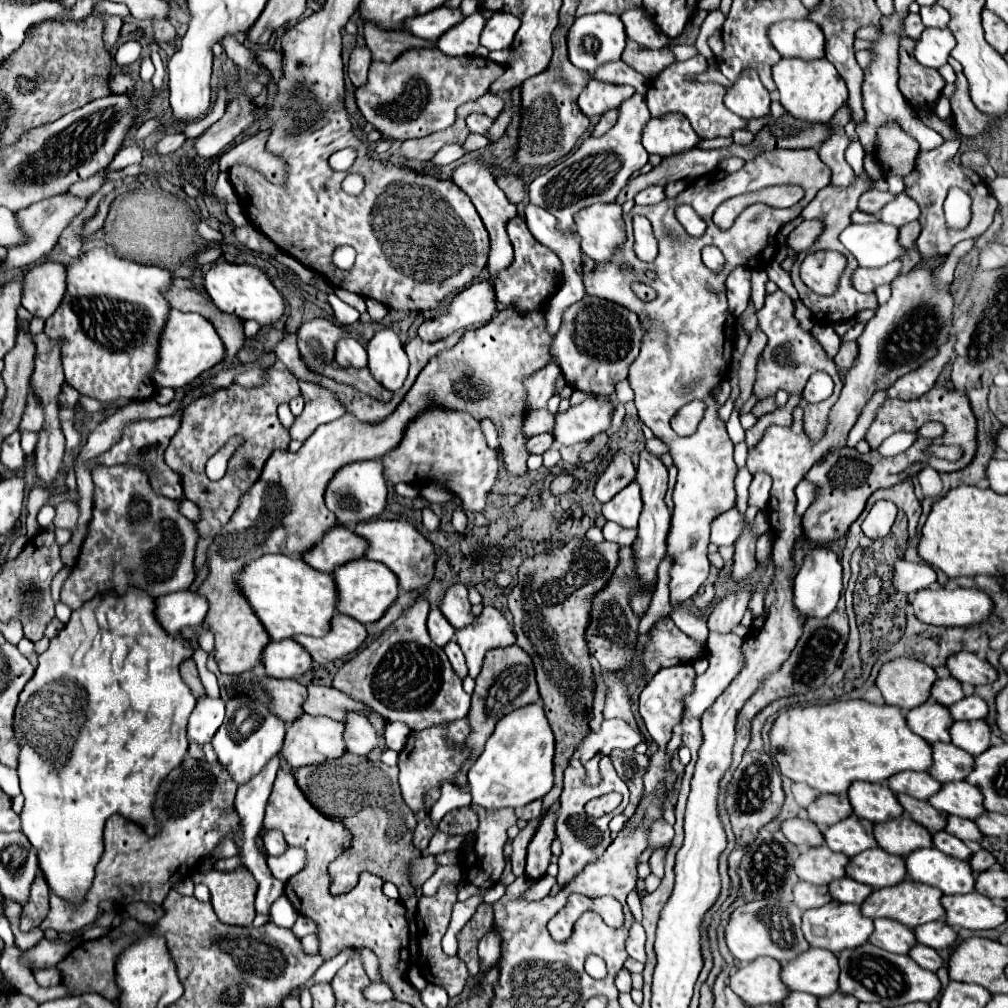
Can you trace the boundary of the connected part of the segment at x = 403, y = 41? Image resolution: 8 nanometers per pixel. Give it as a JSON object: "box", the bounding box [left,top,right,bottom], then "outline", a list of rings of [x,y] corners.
{"box":[365,24,435,64],"outline":[[[365,24],[365,40],[373,60],[385,64],[393,62],[393,58],[401,56],[409,48],[435,48],[435,42],[421,42],[421,38],[413,38],[409,32],[379,30],[375,24]]]}

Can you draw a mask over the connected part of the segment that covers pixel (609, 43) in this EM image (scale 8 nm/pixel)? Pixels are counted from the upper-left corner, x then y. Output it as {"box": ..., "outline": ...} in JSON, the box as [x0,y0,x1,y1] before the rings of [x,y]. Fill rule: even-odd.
{"box":[567,12,627,74],"outline":[[[605,12],[581,16],[581,18],[577,18],[573,22],[573,26],[571,26],[569,34],[567,34],[569,60],[573,62],[573,66],[593,74],[597,70],[597,66],[621,58],[621,52],[625,50],[625,38],[627,38],[625,36],[625,26],[623,26],[619,16],[605,14]]]}

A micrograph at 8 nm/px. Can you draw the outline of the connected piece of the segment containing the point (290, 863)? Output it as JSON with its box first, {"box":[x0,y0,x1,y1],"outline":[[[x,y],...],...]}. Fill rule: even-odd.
{"box":[267,848,305,882],"outline":[[[289,848],[283,856],[269,856],[267,858],[267,866],[271,868],[273,876],[281,882],[287,882],[293,874],[297,874],[297,870],[301,870],[305,866],[305,852],[299,848]]]}

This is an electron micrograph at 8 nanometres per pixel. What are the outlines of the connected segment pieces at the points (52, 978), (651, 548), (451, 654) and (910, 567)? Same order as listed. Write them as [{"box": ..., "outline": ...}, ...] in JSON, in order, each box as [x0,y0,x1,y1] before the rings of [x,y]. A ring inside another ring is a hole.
[{"box":[33,968,61,988],"outline":[[[57,968],[35,970],[35,972],[33,972],[33,976],[35,976],[37,984],[39,984],[39,986],[43,986],[43,988],[49,988],[49,986],[57,986],[57,984],[59,984],[59,980],[61,980],[61,976],[59,976]]]},{"box":[633,450,671,584],"outline":[[[649,450],[641,452],[641,460],[637,466],[637,484],[641,486],[641,496],[643,496],[643,512],[639,518],[639,534],[633,542],[635,550],[635,562],[637,562],[637,572],[639,578],[645,580],[647,584],[653,584],[657,580],[657,566],[665,558],[667,550],[667,534],[671,526],[671,512],[665,504],[665,492],[667,492],[667,470],[665,464],[661,462],[659,456],[651,454]]]},{"box":[443,640,467,680],"outline":[[[451,640],[443,650],[445,650],[445,654],[447,654],[447,658],[449,658],[451,666],[453,666],[453,672],[463,680],[463,678],[467,676],[467,664],[465,664],[465,656],[463,656],[463,652],[459,650],[457,642]]]},{"box":[893,560,937,594],"outline":[[[897,560],[893,568],[895,568],[893,586],[905,594],[915,594],[919,590],[925,590],[937,580],[935,570],[929,564],[915,564],[909,560]]]}]

